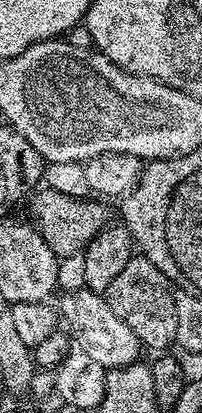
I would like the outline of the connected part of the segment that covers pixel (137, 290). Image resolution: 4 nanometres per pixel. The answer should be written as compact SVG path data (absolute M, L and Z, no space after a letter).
M135 254L103 295L111 310L115 310L115 314L119 314L127 326L131 326L135 338L146 349L154 348L154 353L161 354L172 349L177 342L179 314L175 310L174 291L174 285L168 276L161 273L159 266L152 264L145 256Z

